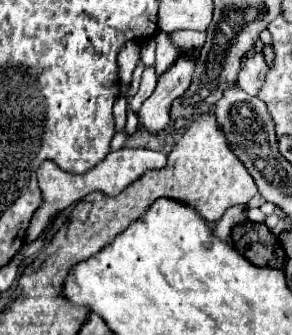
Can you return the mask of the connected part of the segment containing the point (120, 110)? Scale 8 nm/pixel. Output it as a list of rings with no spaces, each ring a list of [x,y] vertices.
[[[118,96],[114,102],[114,120],[116,120],[116,132],[124,130],[126,124],[126,98]]]

